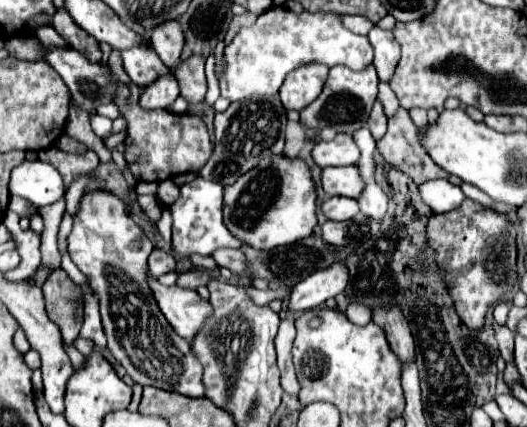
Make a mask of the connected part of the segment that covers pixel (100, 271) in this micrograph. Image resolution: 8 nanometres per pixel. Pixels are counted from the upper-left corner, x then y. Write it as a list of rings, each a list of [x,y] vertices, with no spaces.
[[[106,189],[86,191],[86,195],[82,195],[78,215],[74,215],[72,233],[68,235],[68,253],[74,265],[90,279],[90,285],[100,299],[108,349],[134,383],[142,387],[154,385],[188,397],[202,397],[202,365],[194,357],[190,343],[170,327],[148,287],[146,259],[152,249],[154,245],[126,213],[126,205],[120,197]]]

